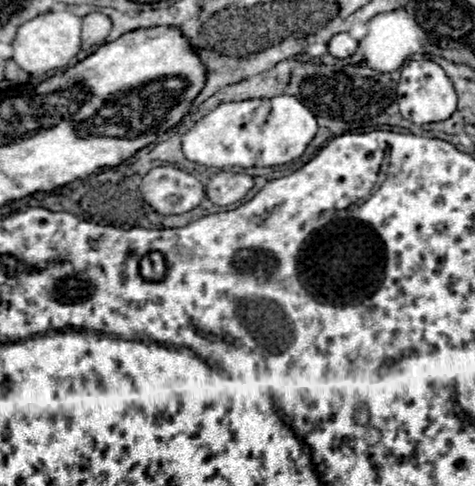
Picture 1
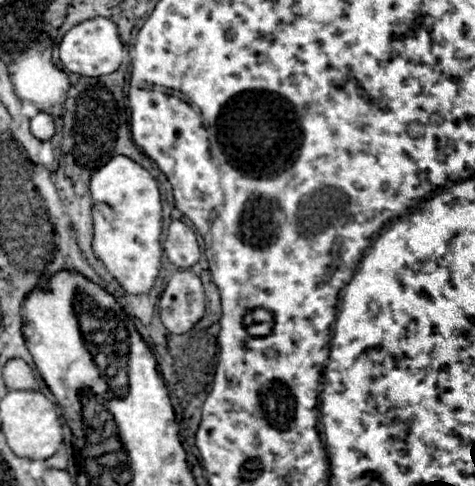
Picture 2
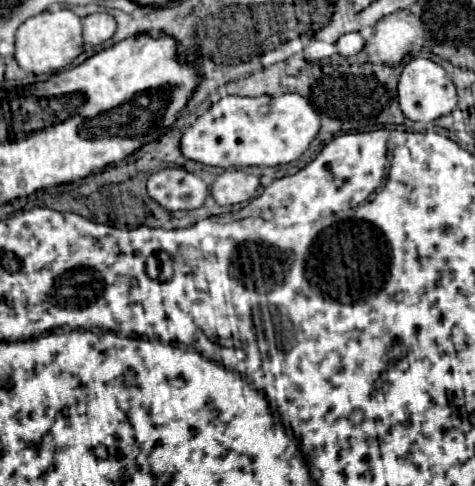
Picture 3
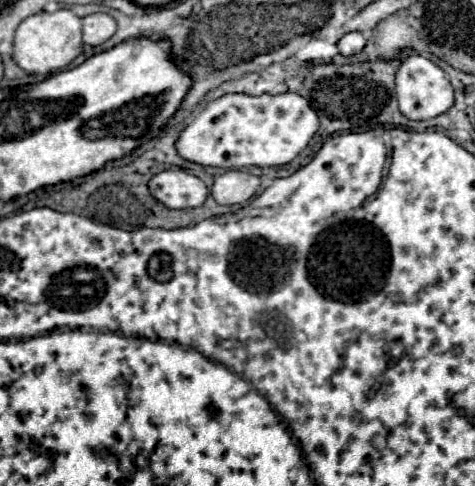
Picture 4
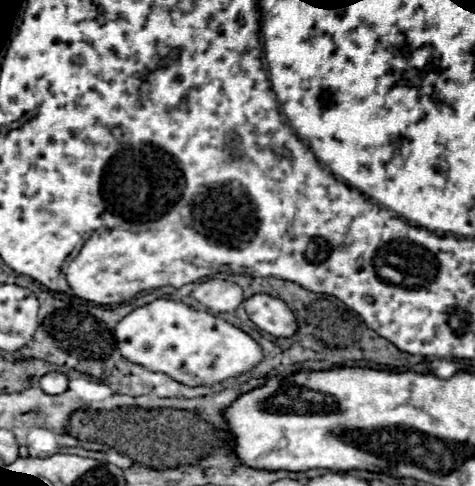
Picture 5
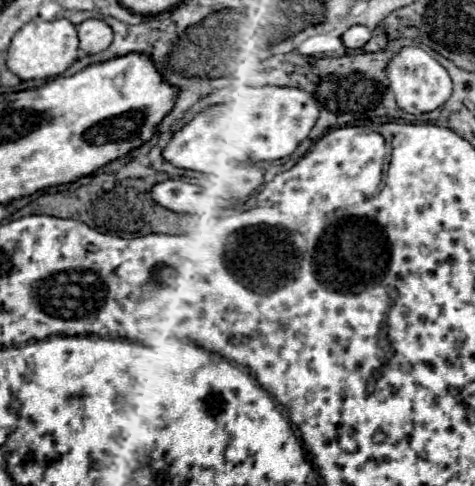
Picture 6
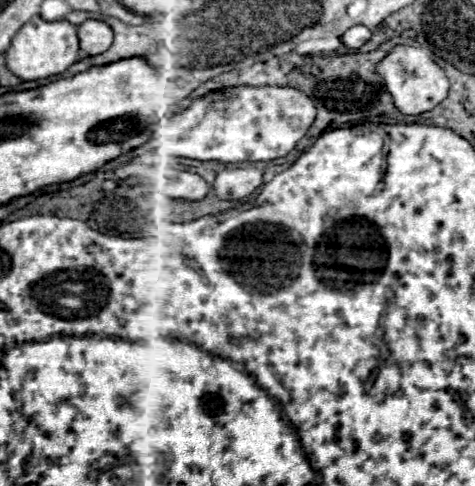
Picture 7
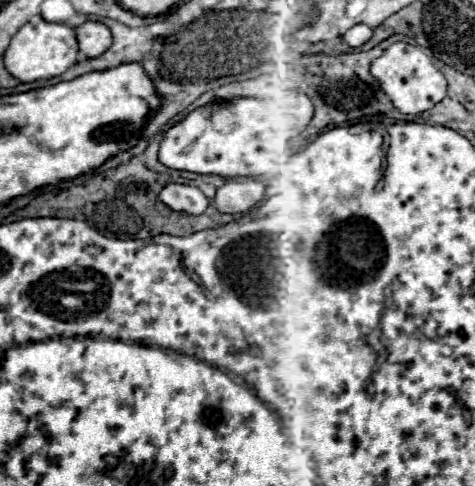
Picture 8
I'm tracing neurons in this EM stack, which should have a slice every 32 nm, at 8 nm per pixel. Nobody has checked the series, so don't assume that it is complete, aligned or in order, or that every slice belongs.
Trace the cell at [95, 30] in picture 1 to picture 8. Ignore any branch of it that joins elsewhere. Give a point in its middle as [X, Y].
[94, 39]

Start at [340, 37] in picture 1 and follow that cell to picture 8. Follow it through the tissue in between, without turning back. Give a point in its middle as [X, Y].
[359, 35]

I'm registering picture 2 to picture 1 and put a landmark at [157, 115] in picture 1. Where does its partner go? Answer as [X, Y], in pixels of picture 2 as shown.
[106, 315]

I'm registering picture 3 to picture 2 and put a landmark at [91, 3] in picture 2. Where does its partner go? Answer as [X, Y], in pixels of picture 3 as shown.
[473, 89]

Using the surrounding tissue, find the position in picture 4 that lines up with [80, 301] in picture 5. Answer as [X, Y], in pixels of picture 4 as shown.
[360, 129]

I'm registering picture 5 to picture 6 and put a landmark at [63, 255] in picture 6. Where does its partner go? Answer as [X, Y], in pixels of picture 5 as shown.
[399, 304]

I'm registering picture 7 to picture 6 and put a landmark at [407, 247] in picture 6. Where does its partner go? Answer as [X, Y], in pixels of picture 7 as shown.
[405, 247]

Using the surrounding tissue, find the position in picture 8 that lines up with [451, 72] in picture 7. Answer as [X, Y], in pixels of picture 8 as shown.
[451, 71]

